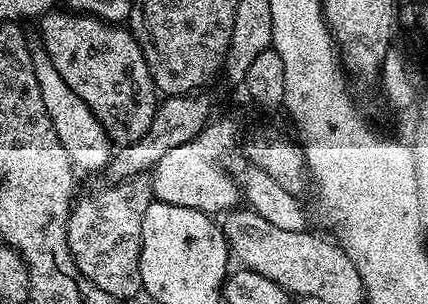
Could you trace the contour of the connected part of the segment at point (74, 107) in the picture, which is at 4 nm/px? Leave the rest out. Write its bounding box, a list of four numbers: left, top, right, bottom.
[34,49,113,172]

